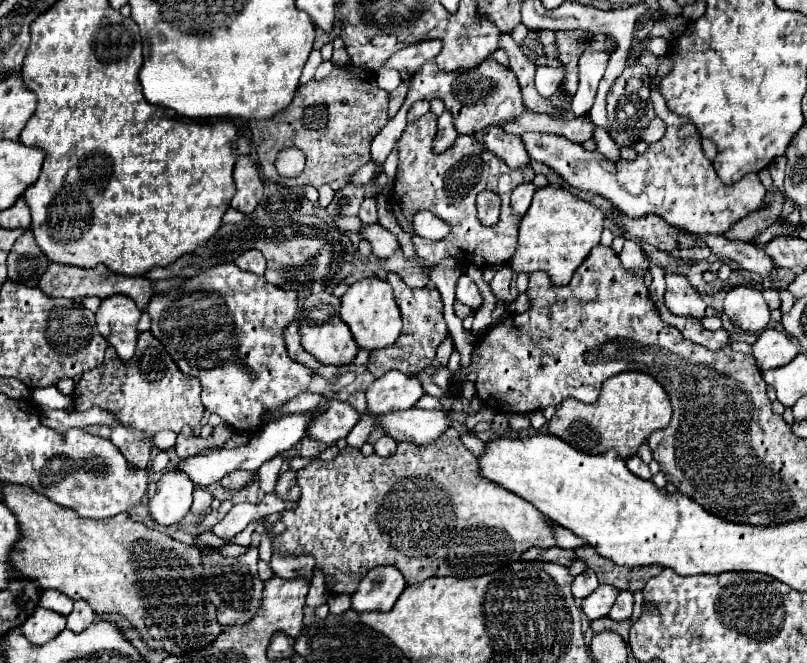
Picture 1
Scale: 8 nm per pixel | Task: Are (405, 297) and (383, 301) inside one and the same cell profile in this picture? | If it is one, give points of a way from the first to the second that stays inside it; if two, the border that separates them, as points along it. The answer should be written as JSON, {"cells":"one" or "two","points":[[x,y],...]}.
{"cells":"two","points":[[369,351],[392,346],[398,339],[398,336],[400,336],[403,328],[401,312],[394,298],[392,285],[386,280]]}

